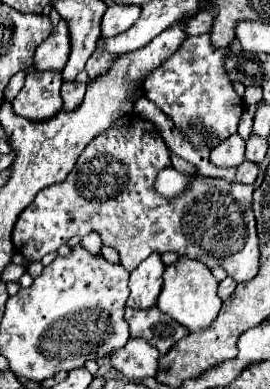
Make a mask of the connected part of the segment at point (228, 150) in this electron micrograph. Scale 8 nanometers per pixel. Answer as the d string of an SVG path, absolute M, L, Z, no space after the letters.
M234 134L234 138L228 138L220 146L212 150L212 162L216 166L236 166L244 160L244 140Z

